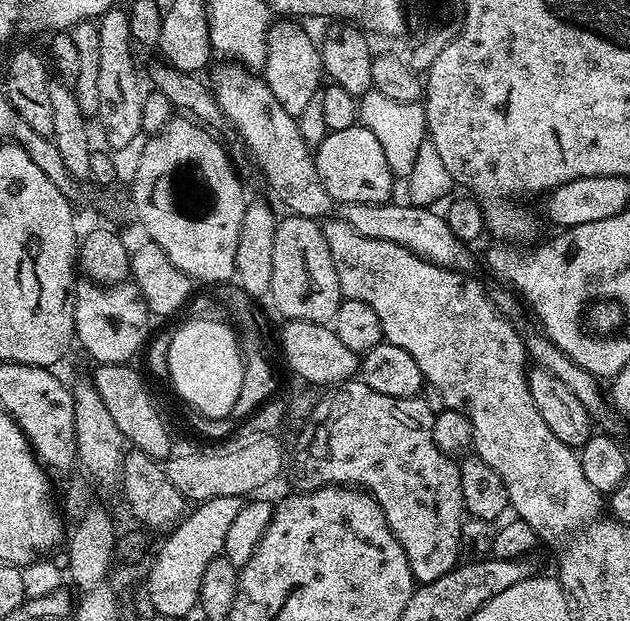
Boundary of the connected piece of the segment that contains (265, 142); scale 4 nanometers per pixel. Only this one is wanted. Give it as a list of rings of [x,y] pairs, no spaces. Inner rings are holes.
[[[221,61],[221,64],[217,68],[215,67],[207,75],[209,90],[213,92],[213,100],[219,105],[221,114],[227,123],[230,123],[237,130],[238,137],[245,142],[250,157],[257,162],[262,177],[269,182],[274,197],[286,207],[284,210],[288,214],[324,221],[334,214],[333,210],[337,210],[335,211],[336,218],[344,221],[351,229],[355,229],[357,235],[375,241],[391,241],[395,245],[407,249],[412,255],[417,255],[421,259],[426,259],[428,263],[434,263],[440,267],[448,267],[462,273],[471,272],[469,270],[473,267],[473,255],[469,251],[472,250],[457,240],[455,233],[451,233],[451,225],[447,225],[444,214],[437,212],[436,215],[433,212],[436,210],[429,207],[419,207],[408,201],[402,201],[402,203],[396,203],[396,201],[387,203],[338,203],[335,207],[327,189],[323,189],[323,181],[317,173],[314,160],[312,158],[301,159],[301,154],[307,151],[307,144],[299,137],[296,118],[289,115],[287,109],[283,109],[283,105],[279,105],[279,101],[275,101],[275,93],[271,93],[271,89],[265,83],[264,78],[260,74],[254,73],[250,68],[241,66],[236,61]]]

